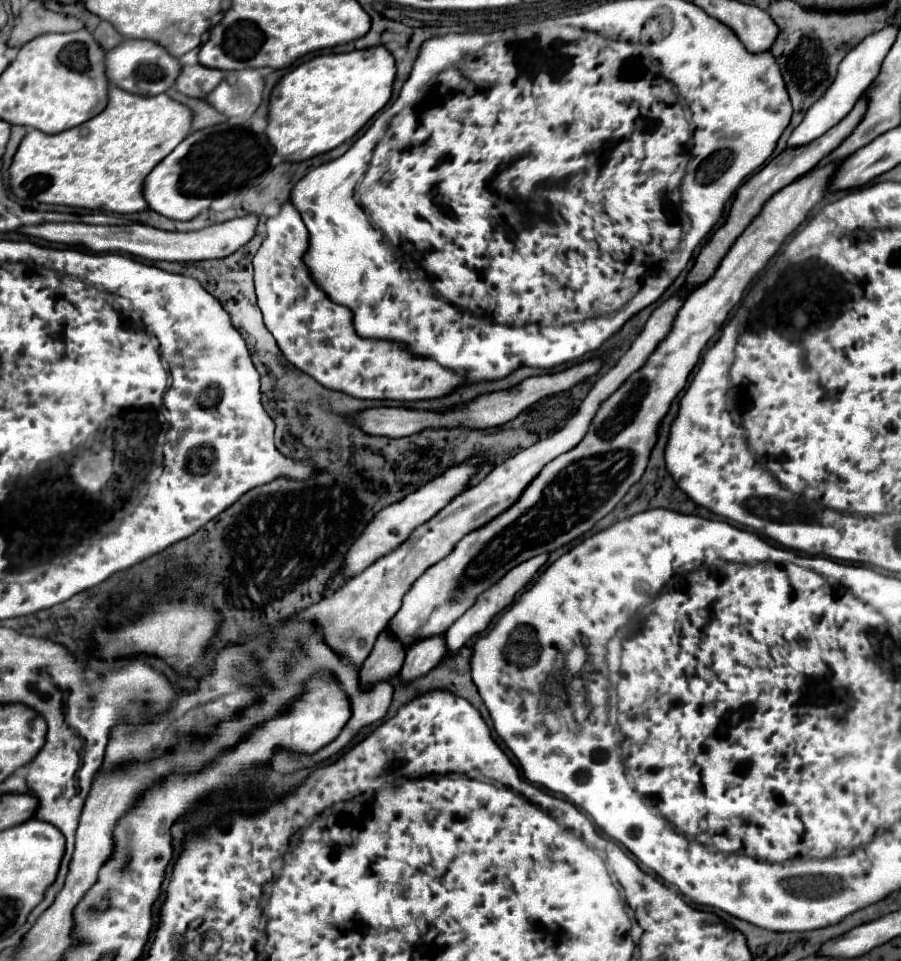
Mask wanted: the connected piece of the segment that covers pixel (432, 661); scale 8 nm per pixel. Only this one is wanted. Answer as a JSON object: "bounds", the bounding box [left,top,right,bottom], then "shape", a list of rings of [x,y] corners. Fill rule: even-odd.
{"bounds":[399,635,445,683],"shape":[[[443,635],[441,637],[429,637],[429,639],[423,639],[423,641],[417,641],[407,651],[403,669],[399,671],[399,679],[403,683],[409,683],[409,681],[413,681],[417,677],[427,675],[433,667],[437,667],[441,663],[443,655],[445,655]]]}

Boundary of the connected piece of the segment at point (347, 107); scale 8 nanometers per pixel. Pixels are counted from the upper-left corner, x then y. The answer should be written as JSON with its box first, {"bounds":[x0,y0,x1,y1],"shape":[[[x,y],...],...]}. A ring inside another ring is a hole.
{"bounds":[265,45,397,161],"shape":[[[383,45],[351,51],[351,53],[317,55],[311,61],[301,63],[291,73],[287,73],[273,89],[271,103],[269,103],[269,125],[265,129],[269,143],[287,161],[305,161],[339,147],[387,105],[393,93],[395,73],[397,73],[395,57],[387,49],[383,49]]]}

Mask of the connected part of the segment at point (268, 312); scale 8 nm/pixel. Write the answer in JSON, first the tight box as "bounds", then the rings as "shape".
{"bounds":[253,203,467,401],"shape":[[[291,203],[283,205],[281,213],[267,219],[265,225],[267,225],[267,237],[253,259],[257,303],[263,311],[265,327],[271,331],[271,335],[275,337],[279,349],[283,351],[289,363],[311,375],[323,387],[347,393],[357,399],[401,399],[401,401],[439,399],[467,385],[463,373],[447,369],[431,357],[419,357],[415,353],[409,353],[403,343],[385,341],[385,339],[365,339],[357,335],[353,327],[353,313],[347,307],[333,303],[313,281],[303,261],[309,249],[309,233],[305,223],[301,221],[299,211]]]}

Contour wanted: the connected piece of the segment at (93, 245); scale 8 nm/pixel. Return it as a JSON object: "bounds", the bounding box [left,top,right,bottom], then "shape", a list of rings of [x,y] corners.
{"bounds":[17,215,259,261],"shape":[[[245,215],[239,219],[231,219],[225,223],[217,223],[205,227],[201,231],[189,233],[171,233],[163,229],[155,229],[149,225],[133,223],[133,225],[115,225],[115,227],[99,227],[87,223],[41,223],[41,225],[25,225],[17,229],[21,235],[39,237],[51,243],[85,247],[93,253],[129,253],[133,257],[149,259],[149,261],[203,261],[203,259],[223,259],[233,255],[239,247],[249,243],[259,225],[259,215]]]}

